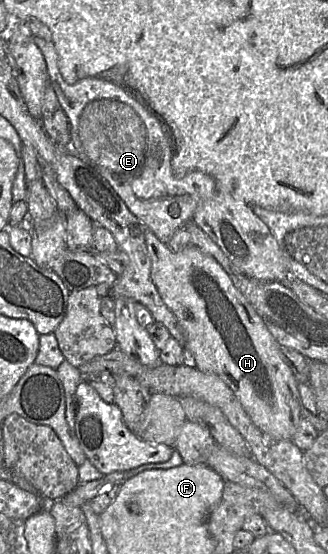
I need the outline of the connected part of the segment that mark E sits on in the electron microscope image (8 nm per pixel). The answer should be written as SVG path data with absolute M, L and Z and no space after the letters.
M36 37L34 41L44 56L49 81L69 120L71 138L67 152L99 168L130 211L168 244L174 233L193 219L201 202L217 191L215 179L199 170L175 176L171 166L175 151L172 137L162 120L136 94L99 77L67 83L59 73L52 38L46 41Z

